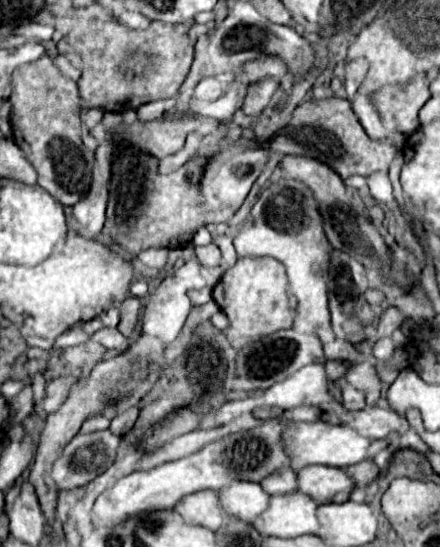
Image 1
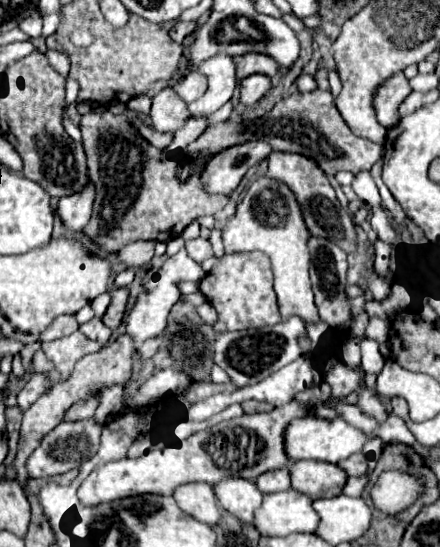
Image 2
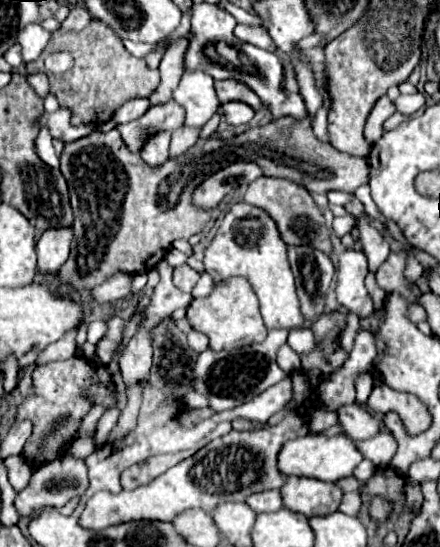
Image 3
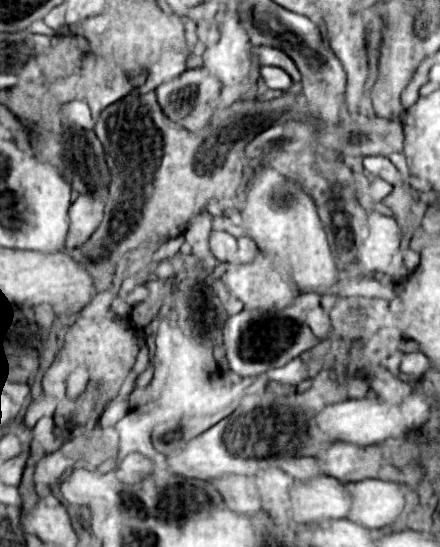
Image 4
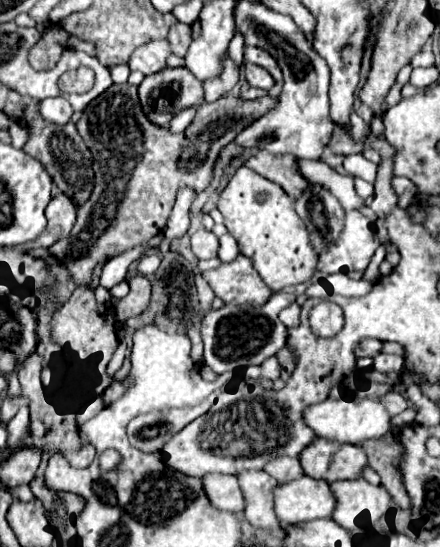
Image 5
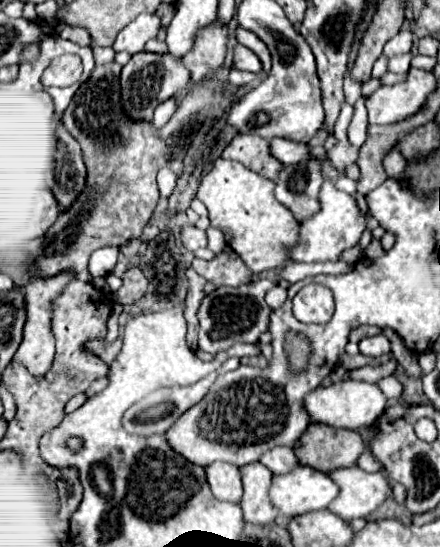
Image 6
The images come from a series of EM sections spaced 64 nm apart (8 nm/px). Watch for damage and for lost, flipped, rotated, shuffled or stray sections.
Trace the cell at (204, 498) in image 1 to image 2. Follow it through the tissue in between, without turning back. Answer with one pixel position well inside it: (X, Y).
(198, 500)

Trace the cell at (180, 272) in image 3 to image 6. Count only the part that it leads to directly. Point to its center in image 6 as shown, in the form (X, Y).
(193, 238)

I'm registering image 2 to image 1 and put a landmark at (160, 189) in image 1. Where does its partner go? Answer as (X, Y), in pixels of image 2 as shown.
(150, 183)

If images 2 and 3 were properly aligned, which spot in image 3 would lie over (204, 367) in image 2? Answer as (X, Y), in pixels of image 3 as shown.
(194, 394)

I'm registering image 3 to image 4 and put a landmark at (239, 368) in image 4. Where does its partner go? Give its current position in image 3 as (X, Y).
(205, 404)

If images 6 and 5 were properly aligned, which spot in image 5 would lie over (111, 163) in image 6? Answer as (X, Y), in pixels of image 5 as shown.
(127, 171)

